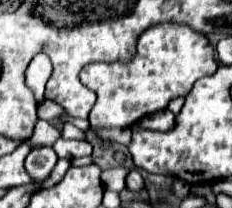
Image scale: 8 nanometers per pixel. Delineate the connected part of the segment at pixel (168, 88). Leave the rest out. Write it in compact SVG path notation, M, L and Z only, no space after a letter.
M154 24L138 36L132 60L112 64L92 62L82 68L80 82L96 92L88 120L92 126L132 126L140 118L164 110L172 98L186 96L198 78L214 70L214 48L202 32L194 32L184 24Z

